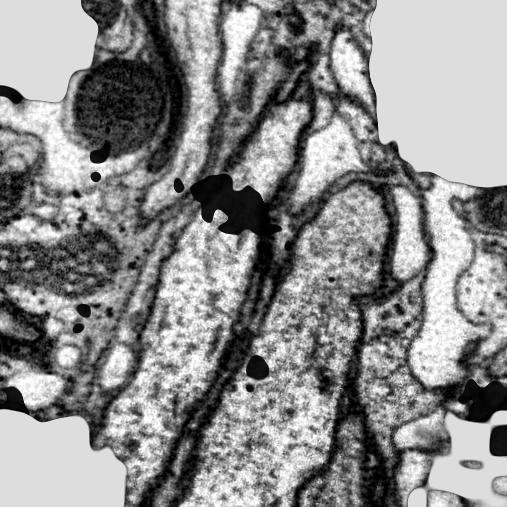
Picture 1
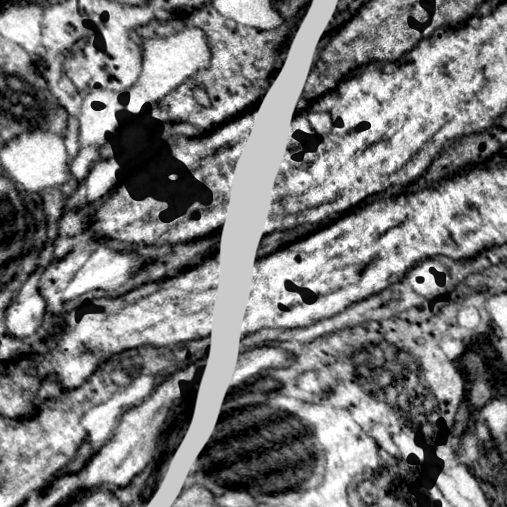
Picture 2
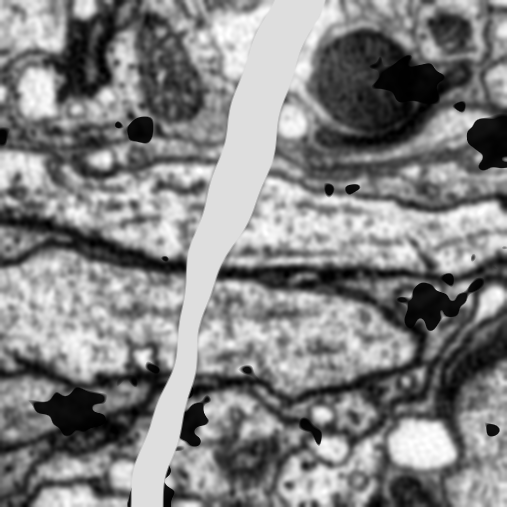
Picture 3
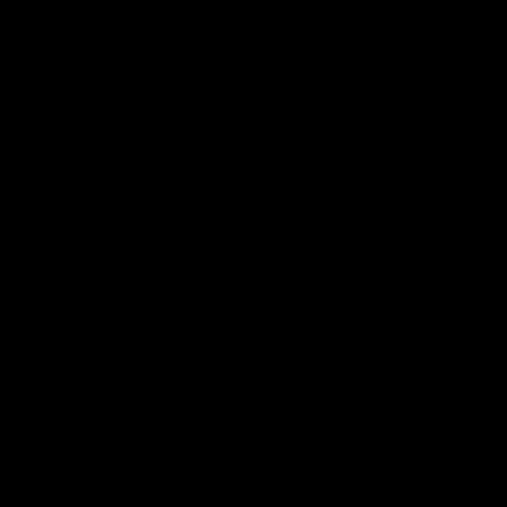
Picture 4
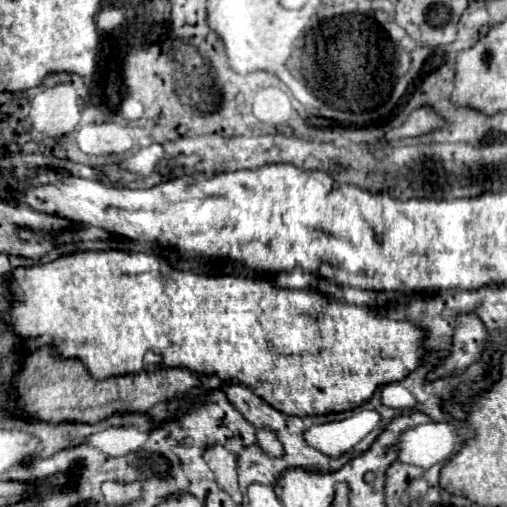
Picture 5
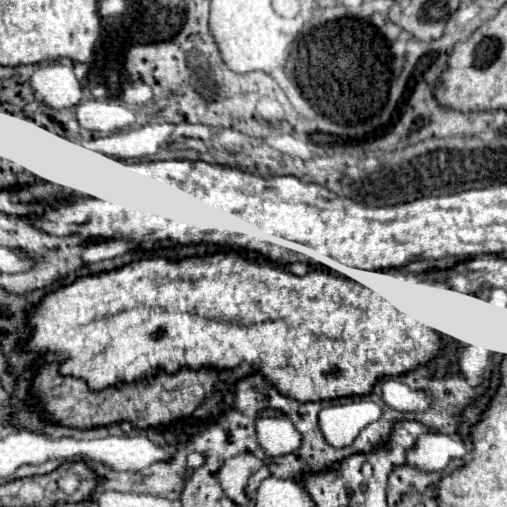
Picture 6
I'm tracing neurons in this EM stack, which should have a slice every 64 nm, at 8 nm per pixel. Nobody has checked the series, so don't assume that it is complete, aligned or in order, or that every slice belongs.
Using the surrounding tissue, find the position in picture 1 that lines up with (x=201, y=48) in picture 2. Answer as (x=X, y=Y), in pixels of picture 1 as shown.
(x=428, y=369)

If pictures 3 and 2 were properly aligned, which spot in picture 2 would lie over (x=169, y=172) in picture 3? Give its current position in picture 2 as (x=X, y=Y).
(x=349, y=297)

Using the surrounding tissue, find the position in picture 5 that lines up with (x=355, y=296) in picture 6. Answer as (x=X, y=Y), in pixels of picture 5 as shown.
(x=354, y=311)

